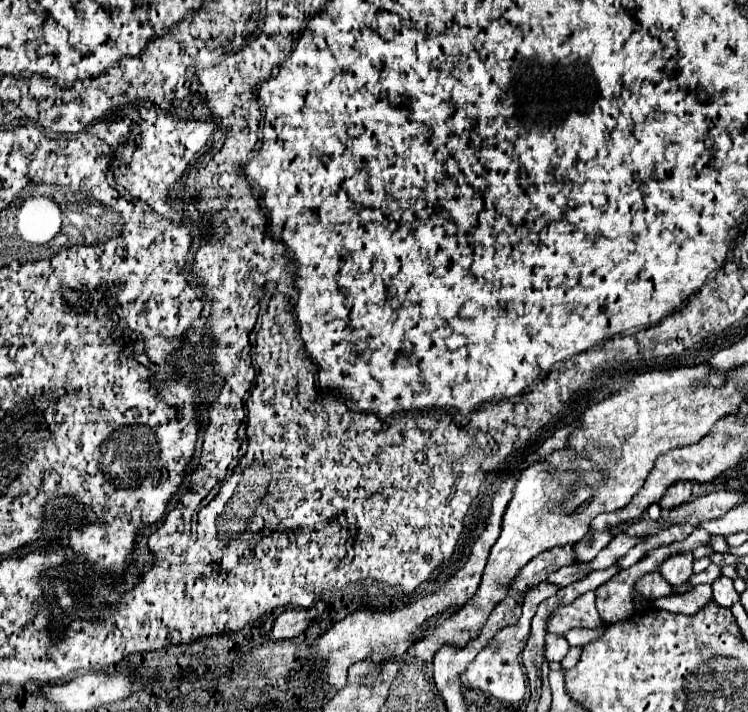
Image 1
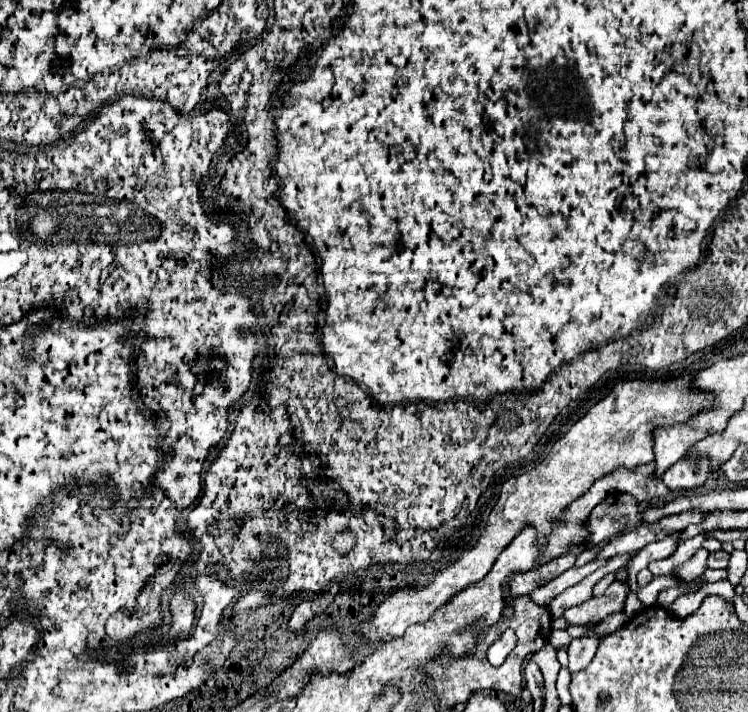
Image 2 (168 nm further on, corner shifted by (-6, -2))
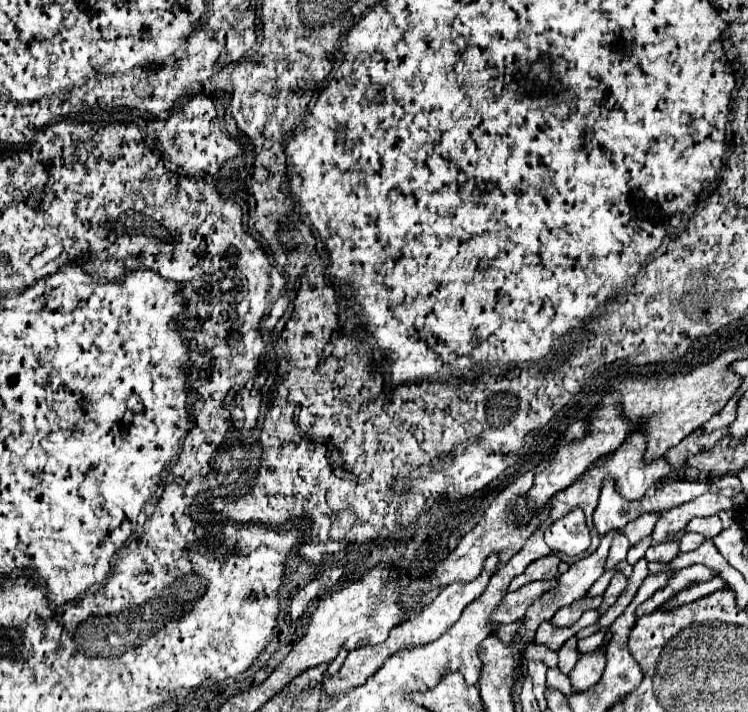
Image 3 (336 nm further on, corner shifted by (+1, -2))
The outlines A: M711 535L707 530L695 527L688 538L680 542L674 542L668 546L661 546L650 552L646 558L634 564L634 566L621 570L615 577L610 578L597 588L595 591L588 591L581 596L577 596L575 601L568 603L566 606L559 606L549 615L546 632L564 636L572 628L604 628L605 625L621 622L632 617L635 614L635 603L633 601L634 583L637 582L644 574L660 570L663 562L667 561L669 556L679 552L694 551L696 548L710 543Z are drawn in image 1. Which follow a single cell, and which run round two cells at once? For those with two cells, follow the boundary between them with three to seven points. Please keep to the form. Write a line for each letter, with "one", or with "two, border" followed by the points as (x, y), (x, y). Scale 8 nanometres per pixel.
A: two, border (595, 591), (595, 607), (605, 624)

